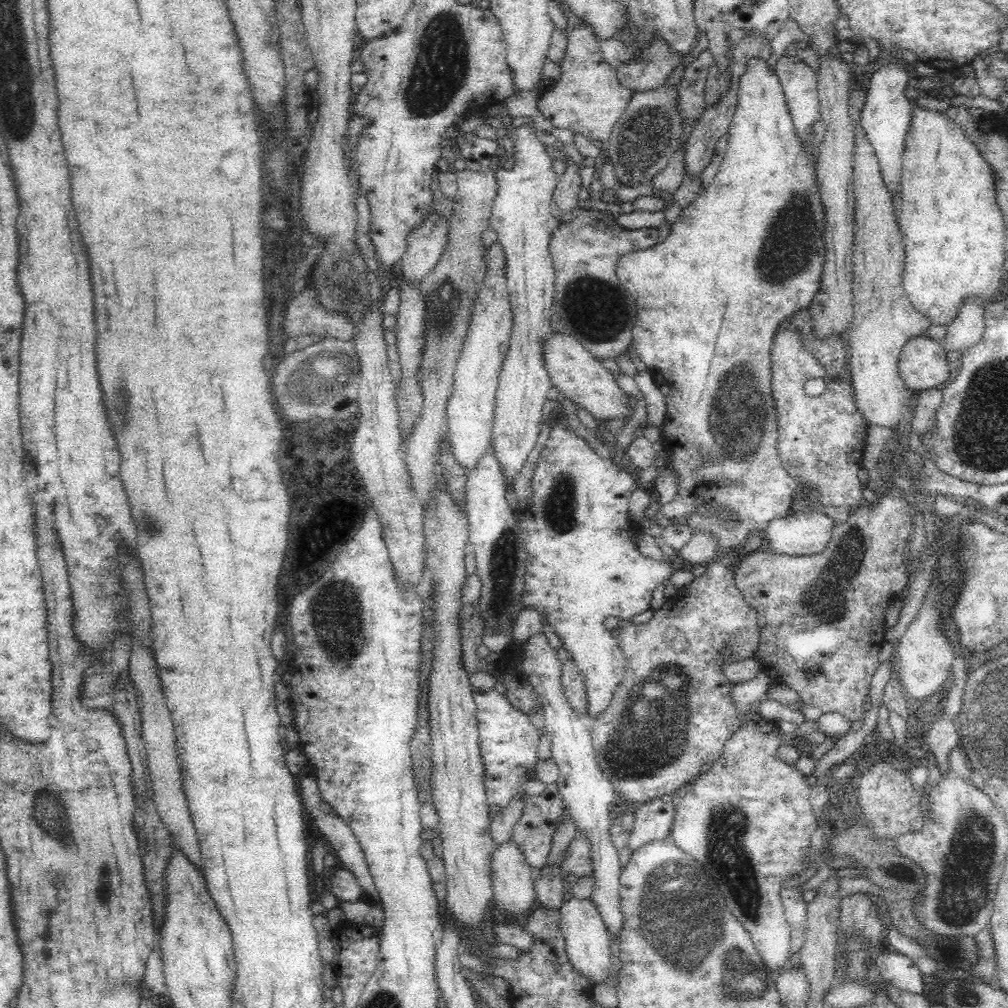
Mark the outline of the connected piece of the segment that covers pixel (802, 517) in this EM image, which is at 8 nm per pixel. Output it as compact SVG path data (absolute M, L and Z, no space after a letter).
M817 511L788 514L766 526L765 550L790 556L816 555L828 546L834 525L828 515Z

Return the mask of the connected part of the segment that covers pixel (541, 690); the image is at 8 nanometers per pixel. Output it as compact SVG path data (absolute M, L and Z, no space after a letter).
M544 633L534 634L525 640L521 652L521 669L541 700L545 718L544 731L551 740L551 757L559 770L557 780L559 794L574 820L578 836L584 836L590 841L591 876L594 878L594 884L589 898L606 923L610 940L614 938L620 940L623 914L619 878L622 867L618 861L619 852L613 845L612 835L609 833L619 801L614 785L604 776L596 761L588 720L576 713L576 709L568 703L568 697L564 695L562 666Z

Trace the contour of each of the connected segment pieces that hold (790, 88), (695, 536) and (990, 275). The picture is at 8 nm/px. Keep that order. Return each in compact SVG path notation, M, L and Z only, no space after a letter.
M785 54L778 59L775 73L788 103L794 130L799 140L806 144L812 124L821 120L817 73L798 57Z
M694 531L688 544L677 550L678 556L685 560L688 566L708 564L720 553L718 541L710 531Z
M919 100L912 102L912 120L906 134L904 142L904 153L902 154L902 172L900 172L900 195L897 199L897 221L900 232L903 236L903 246L905 251L905 269L903 272L902 284L907 299L912 306L928 318L929 322L934 325L946 326L956 318L960 304L970 298L970 296L979 296L988 298L991 302L997 299L996 290L1000 288L1002 280L1002 264L1005 261L1004 243L1006 238L1006 225L1004 224L1003 214L996 202L995 188L996 182L993 182L993 172L989 164L984 160L983 154L965 137L965 132L958 126L948 115L941 112L935 112L931 109L928 100Z

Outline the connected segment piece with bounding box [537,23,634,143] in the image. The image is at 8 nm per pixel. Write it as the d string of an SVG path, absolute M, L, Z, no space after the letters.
M583 23L566 33L566 36L564 58L559 64L560 78L551 79L553 87L549 91L545 93L539 91L538 109L556 128L567 128L586 138L607 143L614 125L620 121L622 114L628 108L634 92L621 86L616 69L604 61L600 40L596 38L594 28Z

